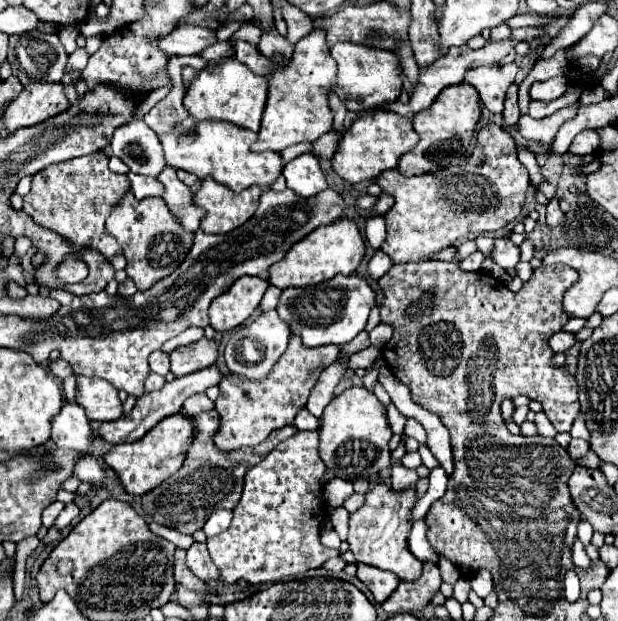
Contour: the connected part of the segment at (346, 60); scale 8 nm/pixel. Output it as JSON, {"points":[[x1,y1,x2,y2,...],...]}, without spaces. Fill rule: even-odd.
{"points":[[338,42,332,46,330,52,332,58,338,62,334,92,348,110,362,112,362,110,378,108,382,106,382,102,390,102,390,98,398,98,402,80,400,80,400,62,394,52,364,44,354,44,354,42]]}

